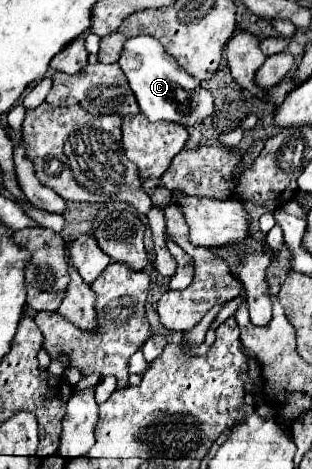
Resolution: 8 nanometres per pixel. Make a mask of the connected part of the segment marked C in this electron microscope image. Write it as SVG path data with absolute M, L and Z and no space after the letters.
M138 35L130 37L124 43L124 51L118 59L130 89L136 95L136 101L148 121L174 121L184 127L192 127L194 123L202 121L204 117L212 115L214 99L212 95L200 87L200 83L190 77L172 55L166 53L162 43L152 35Z

